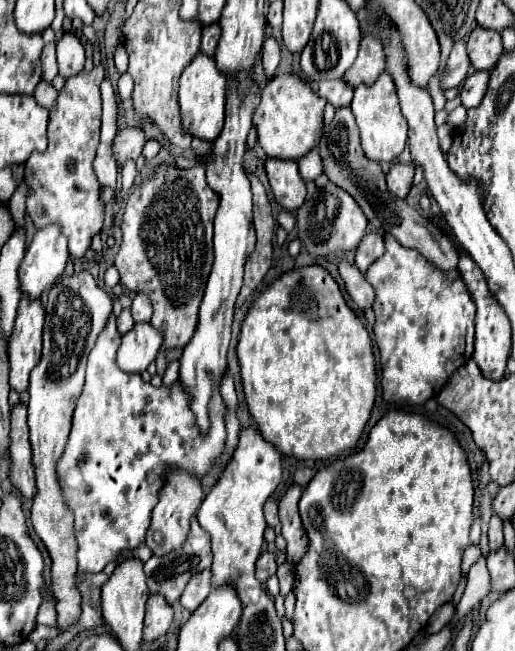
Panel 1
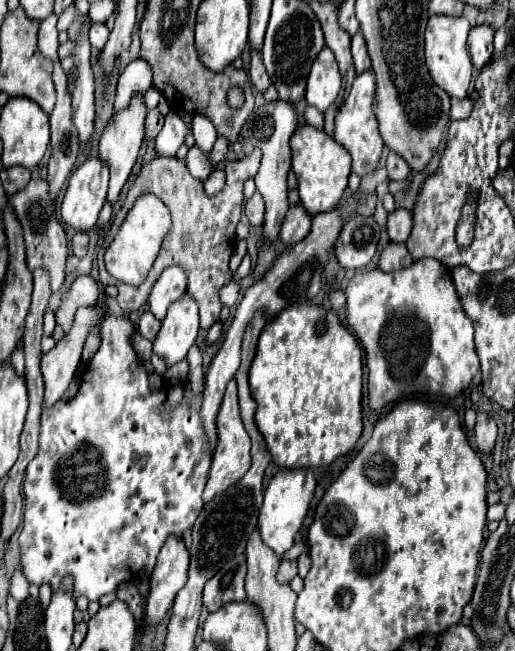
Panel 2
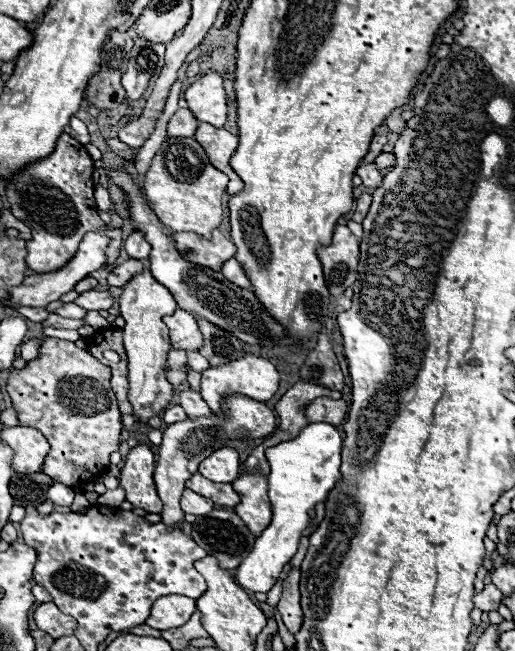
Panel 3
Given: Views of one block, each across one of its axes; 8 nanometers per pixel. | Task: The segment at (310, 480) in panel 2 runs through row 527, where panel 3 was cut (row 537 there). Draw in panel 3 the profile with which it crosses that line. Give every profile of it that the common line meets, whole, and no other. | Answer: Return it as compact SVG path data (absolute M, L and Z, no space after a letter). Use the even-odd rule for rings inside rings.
M326 422L308 424L294 440L280 442L266 450L266 458L270 462L268 496L272 502L272 522L256 538L246 560L236 568L236 580L242 588L250 592L268 592L276 584L282 568L296 554L302 532L310 524L308 512L314 510L318 502L326 502L330 490L342 480L340 450L342 434L336 426Z

